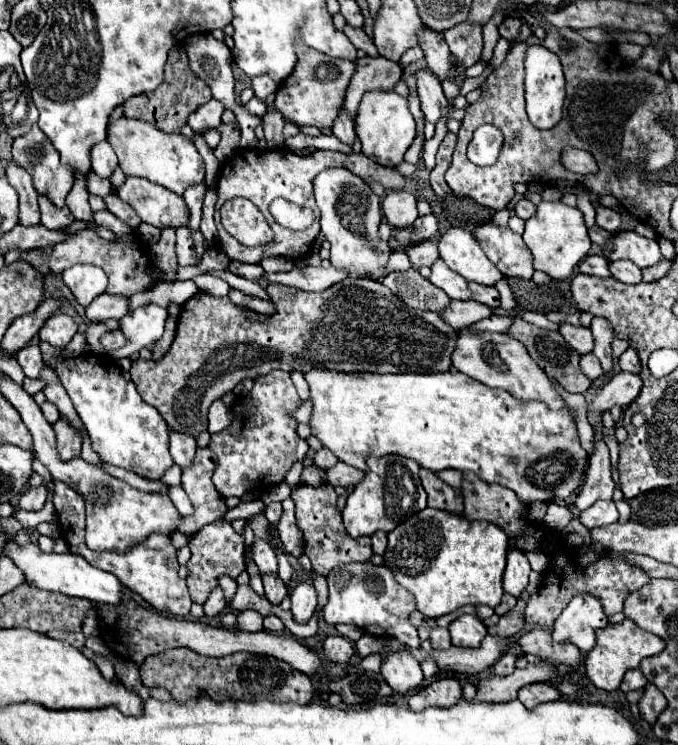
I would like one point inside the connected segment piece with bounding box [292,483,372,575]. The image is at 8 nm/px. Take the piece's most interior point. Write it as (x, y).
(327, 544)

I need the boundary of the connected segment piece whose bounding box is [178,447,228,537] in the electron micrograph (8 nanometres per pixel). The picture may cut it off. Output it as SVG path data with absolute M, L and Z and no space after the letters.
M198 449L196 457L190 467L182 469L182 487L188 493L194 513L188 517L182 517L178 523L178 531L184 535L194 535L204 527L204 523L224 519L228 513L228 507L224 503L224 497L216 491L212 483L212 467L214 467L212 451Z

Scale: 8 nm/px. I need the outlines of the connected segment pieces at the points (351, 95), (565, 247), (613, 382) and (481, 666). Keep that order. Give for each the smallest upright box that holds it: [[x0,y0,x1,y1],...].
[[344,57,402,119],[522,201,592,279],[588,371,642,413],[432,635,512,673]]

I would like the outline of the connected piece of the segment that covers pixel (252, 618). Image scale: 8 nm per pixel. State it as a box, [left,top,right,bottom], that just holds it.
[228,611,262,631]

